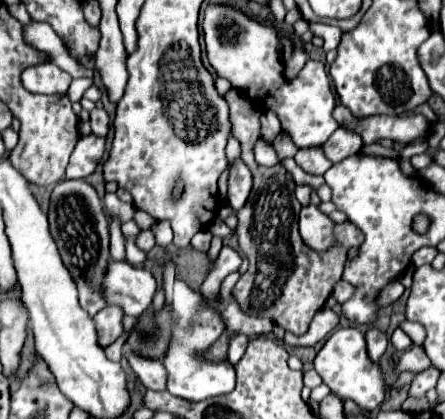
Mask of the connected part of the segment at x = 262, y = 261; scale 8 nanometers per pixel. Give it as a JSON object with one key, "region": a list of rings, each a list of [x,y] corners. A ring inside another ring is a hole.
{"region":[[[230,88],[224,94],[224,100],[230,108],[230,124],[232,136],[242,144],[242,160],[252,172],[254,184],[246,204],[238,210],[238,248],[250,262],[246,274],[234,286],[234,296],[240,302],[240,308],[254,316],[270,316],[278,326],[290,330],[294,334],[304,334],[310,326],[314,314],[324,306],[328,296],[332,294],[334,284],[340,280],[344,262],[350,248],[358,248],[364,240],[362,232],[352,222],[336,224],[334,238],[340,242],[338,248],[330,248],[326,252],[314,252],[304,244],[298,232],[298,212],[302,210],[300,202],[294,196],[294,178],[282,164],[272,168],[260,166],[254,160],[252,146],[260,134],[260,110],[252,106],[246,94],[236,88]]]}

